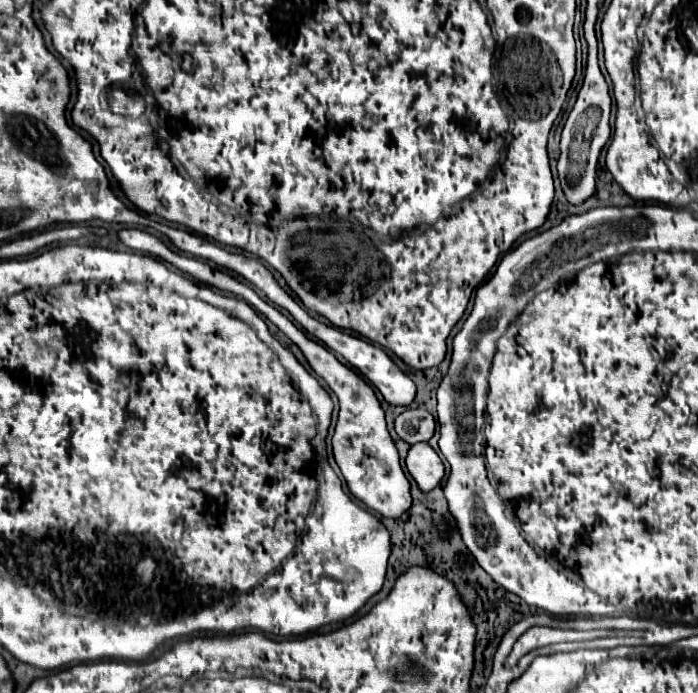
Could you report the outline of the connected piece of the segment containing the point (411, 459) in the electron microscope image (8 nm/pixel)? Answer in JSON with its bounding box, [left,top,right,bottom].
[407,443,445,491]

